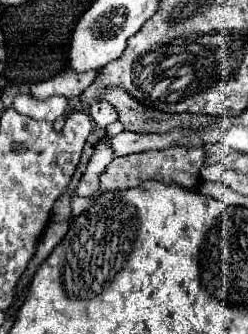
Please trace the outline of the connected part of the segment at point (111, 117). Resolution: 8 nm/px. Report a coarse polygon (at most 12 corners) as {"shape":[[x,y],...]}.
{"shape":[[107,101],[89,107],[95,125],[105,129],[117,121],[115,107]]}

